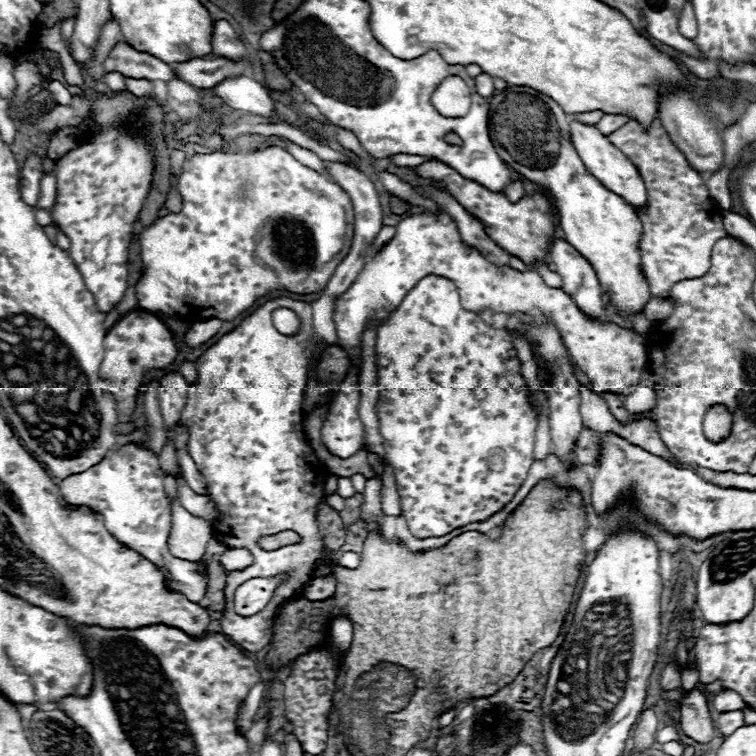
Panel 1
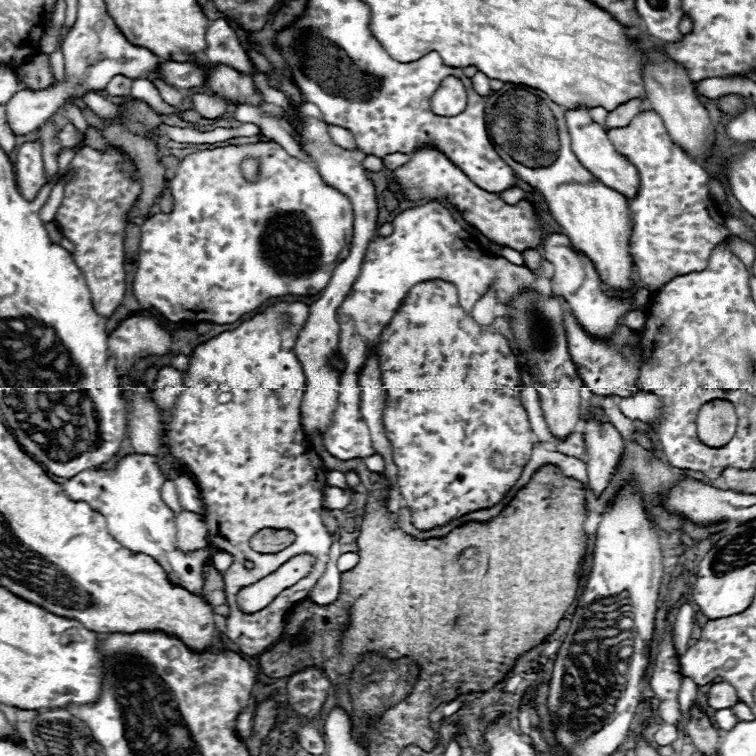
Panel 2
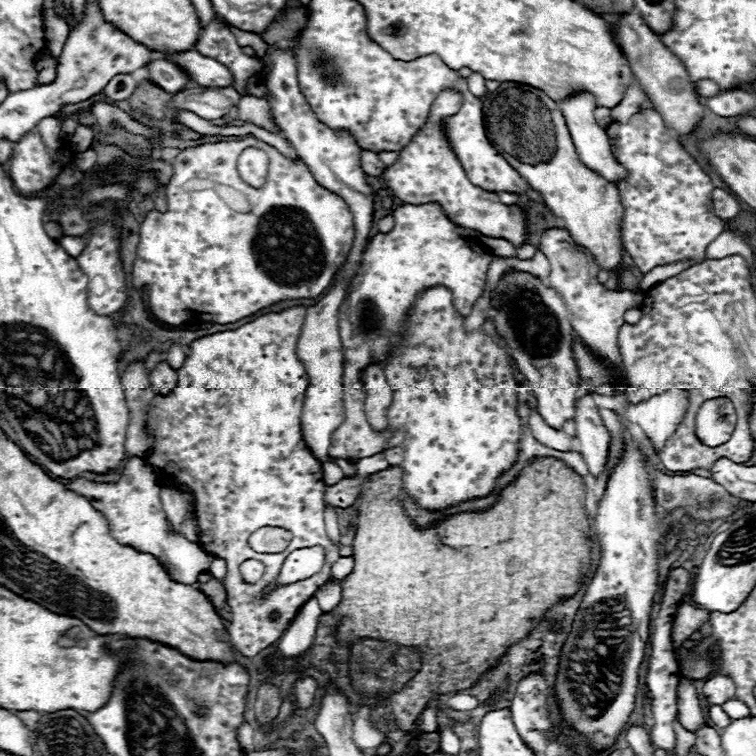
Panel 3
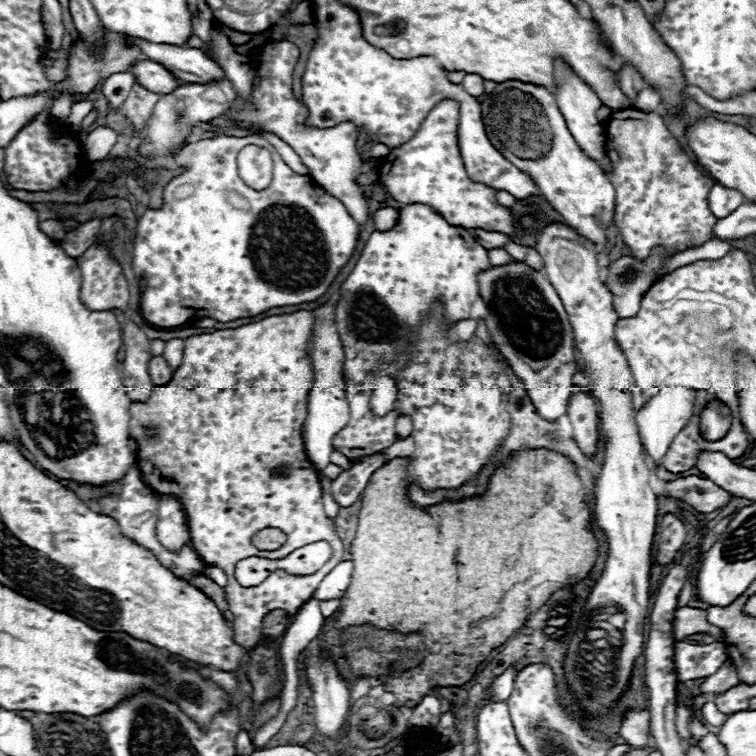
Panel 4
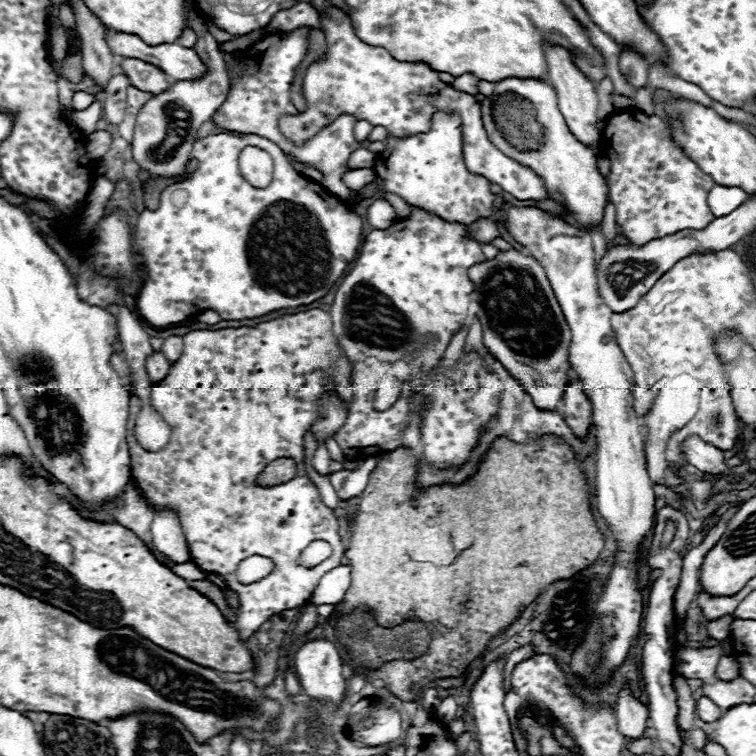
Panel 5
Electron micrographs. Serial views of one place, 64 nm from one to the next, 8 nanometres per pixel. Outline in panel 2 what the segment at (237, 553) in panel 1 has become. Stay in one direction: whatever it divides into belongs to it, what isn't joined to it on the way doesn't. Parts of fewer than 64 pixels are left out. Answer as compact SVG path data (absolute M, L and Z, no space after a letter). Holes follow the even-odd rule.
M218 552L218 554L212 556L212 564L214 564L214 568L216 568L218 572L226 572L228 566L232 564L232 556L228 556L228 554L224 554L224 552Z

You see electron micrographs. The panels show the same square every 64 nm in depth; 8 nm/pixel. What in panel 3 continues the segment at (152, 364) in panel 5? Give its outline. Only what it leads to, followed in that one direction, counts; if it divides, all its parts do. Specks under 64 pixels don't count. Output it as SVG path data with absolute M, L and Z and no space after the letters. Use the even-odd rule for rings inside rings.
M158 362L156 368L150 372L150 384L156 394L168 394L176 388L178 374L174 368L170 368L166 362Z

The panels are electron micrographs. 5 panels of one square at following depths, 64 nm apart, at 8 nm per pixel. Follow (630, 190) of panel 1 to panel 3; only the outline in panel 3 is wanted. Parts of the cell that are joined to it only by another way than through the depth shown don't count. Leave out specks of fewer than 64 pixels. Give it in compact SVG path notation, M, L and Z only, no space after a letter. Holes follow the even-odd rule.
M578 92L578 94L572 94L566 100L558 102L558 106L560 106L560 110L566 118L566 124L568 124L568 130L570 130L570 136L572 136L572 142L576 146L576 152L578 152L580 160L610 182L616 182L618 178L622 178L626 174L626 170L616 162L616 158L612 154L612 148L610 148L608 134L606 134L604 128L598 126L596 118L594 118L594 108L596 108L594 96L590 92Z

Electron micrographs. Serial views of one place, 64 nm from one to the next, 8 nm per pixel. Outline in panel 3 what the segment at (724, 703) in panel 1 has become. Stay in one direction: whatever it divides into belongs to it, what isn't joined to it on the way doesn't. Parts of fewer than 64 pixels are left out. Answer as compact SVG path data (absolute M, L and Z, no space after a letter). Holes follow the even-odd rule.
M714 674L704 682L702 694L710 704L722 704L734 696L734 680L724 674Z

